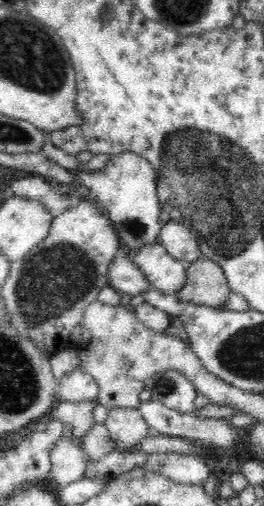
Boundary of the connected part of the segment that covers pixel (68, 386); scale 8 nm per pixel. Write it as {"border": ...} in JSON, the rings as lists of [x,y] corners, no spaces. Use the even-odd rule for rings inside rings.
{"border":[[[80,366],[57,380],[56,394],[60,401],[94,401],[98,393],[98,382]]]}

